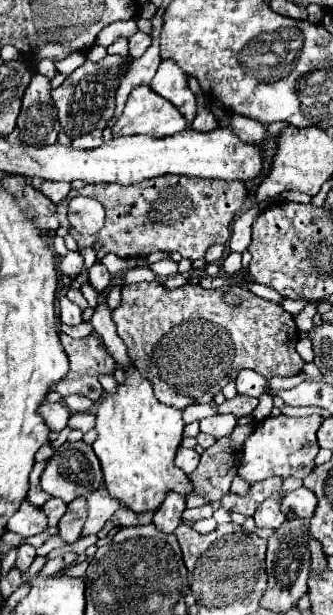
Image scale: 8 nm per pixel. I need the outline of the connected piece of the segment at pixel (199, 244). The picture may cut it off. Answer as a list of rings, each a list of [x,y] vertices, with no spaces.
[[[160,175],[160,179],[144,179],[144,183],[136,183],[130,187],[124,185],[86,185],[74,193],[92,197],[100,201],[106,209],[106,225],[98,235],[92,237],[76,237],[80,247],[90,247],[94,241],[102,243],[98,251],[98,259],[106,253],[116,253],[118,257],[148,257],[156,251],[174,253],[178,251],[182,257],[200,259],[206,249],[212,245],[224,245],[230,239],[230,223],[234,215],[240,211],[246,199],[246,187],[242,181],[220,181],[220,179],[200,179],[200,177],[180,177],[180,175]]]

